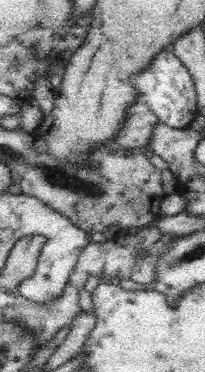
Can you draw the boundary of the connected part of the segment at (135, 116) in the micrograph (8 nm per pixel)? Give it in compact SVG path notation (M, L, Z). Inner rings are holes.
M136 101L130 104L125 122L112 143L126 149L146 147L156 123L156 115L142 101Z

